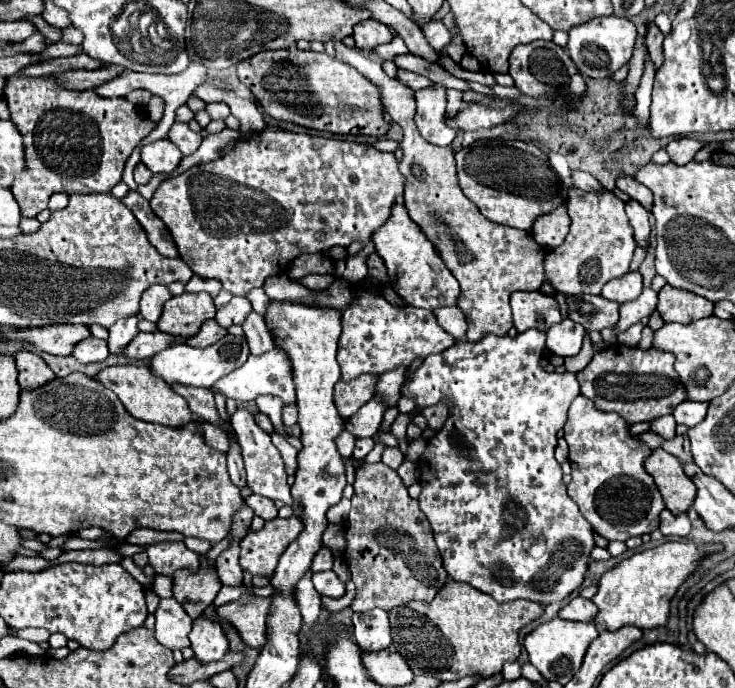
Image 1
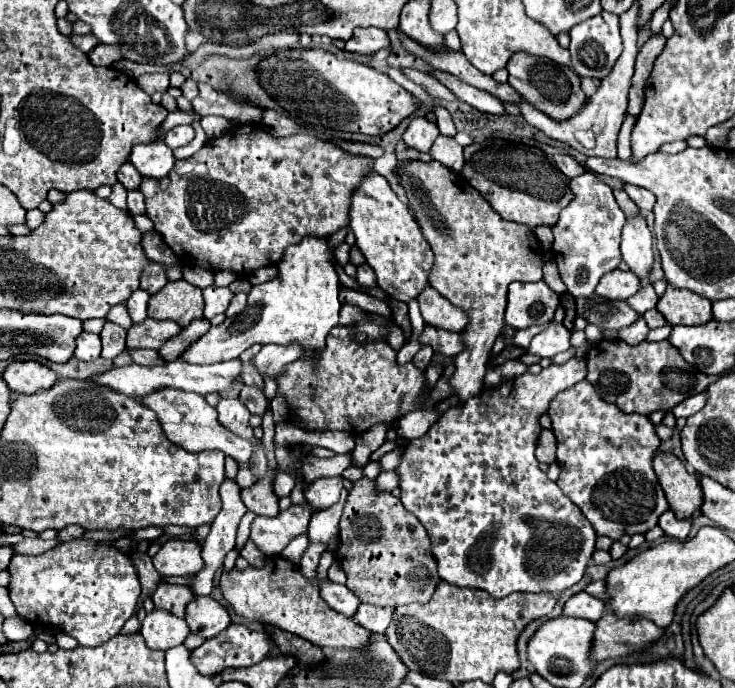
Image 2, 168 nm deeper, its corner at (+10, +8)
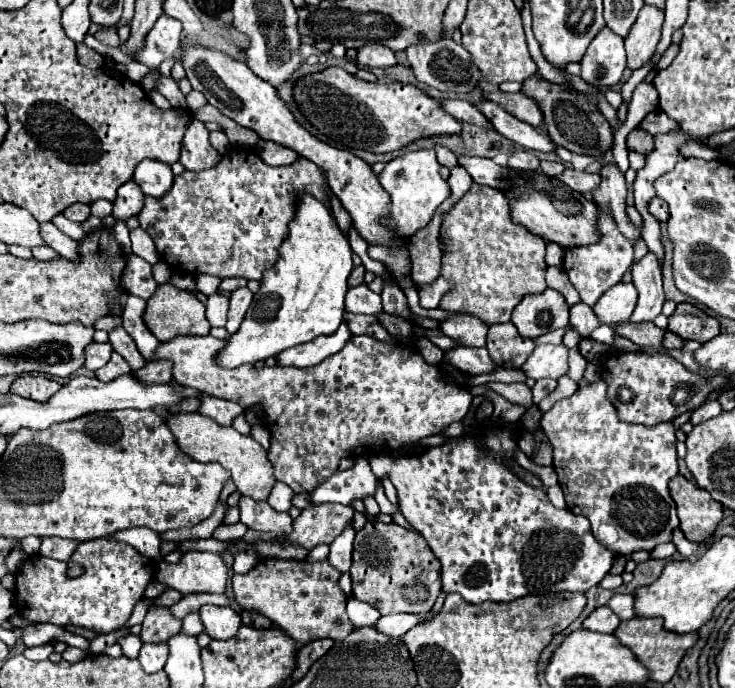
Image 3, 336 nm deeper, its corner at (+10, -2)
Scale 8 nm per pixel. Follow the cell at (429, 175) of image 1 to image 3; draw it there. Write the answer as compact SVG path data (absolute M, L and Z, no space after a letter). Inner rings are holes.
M472 184L472 188L442 214L440 238L444 242L440 274L452 284L452 292L440 300L440 308L446 312L472 314L492 326L510 322L514 306L526 294L546 290L546 242L510 220L508 200L496 188Z

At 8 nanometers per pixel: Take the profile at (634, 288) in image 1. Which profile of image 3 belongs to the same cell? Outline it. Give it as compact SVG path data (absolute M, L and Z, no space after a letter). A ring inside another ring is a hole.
M614 284L600 300L598 304L592 308L594 314L598 316L600 324L608 324L608 326L616 326L620 322L628 322L632 316L632 310L636 306L636 288L634 284Z

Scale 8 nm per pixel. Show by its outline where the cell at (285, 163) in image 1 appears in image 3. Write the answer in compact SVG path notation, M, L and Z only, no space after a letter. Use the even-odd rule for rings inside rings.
M232 148L220 158L216 166L208 170L184 170L180 176L174 178L170 192L162 198L146 196L138 220L140 226L152 236L160 258L184 274L262 280L264 272L278 260L278 248L288 238L288 224L294 218L300 196L304 194L318 198L332 210L326 172L308 162L304 156L298 156L298 160L288 166L270 166L252 148Z

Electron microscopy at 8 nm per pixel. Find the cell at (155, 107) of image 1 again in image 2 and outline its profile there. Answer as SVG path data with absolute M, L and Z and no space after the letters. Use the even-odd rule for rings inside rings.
M160 72L160 74L144 74L144 76L138 76L136 78L138 86L148 92L148 94L154 94L154 92L166 92L168 86L170 86L170 74L168 72Z

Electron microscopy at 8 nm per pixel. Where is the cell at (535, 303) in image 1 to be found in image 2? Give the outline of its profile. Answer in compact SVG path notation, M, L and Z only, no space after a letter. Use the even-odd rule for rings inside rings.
M544 280L540 282L512 282L508 290L506 324L514 328L528 328L532 324L548 324L560 306L560 298L548 288Z

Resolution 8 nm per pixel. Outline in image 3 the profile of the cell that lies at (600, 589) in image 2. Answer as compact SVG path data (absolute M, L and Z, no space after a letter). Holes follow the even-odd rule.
M614 594L606 606L612 606L616 616L620 616L620 620L628 620L628 618L634 618L632 604L634 604L634 598L630 594Z

